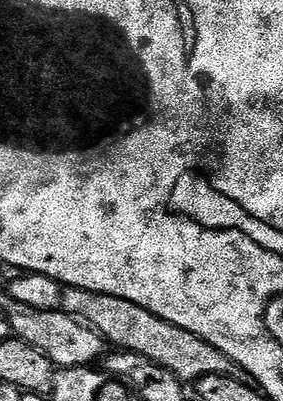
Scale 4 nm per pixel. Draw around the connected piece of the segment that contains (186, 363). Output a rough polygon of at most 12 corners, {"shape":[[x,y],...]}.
{"shape":[[69,287],[61,312],[184,383],[248,371],[128,299]]}

